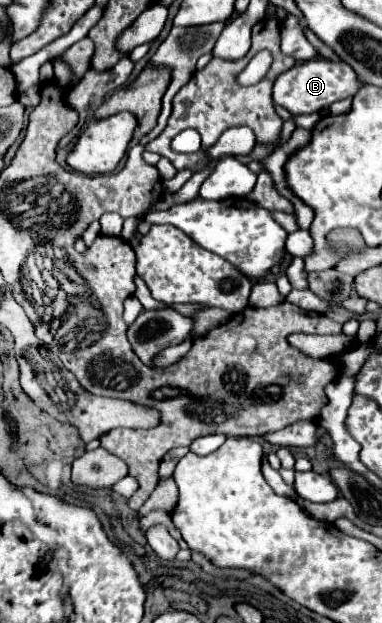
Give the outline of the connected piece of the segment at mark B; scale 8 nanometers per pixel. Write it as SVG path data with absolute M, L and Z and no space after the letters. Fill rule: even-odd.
M311 59L297 63L289 71L281 73L273 85L273 101L285 107L291 115L309 115L329 107L335 101L355 97L355 93L365 83L359 81L359 75L343 61L325 61L325 59Z

